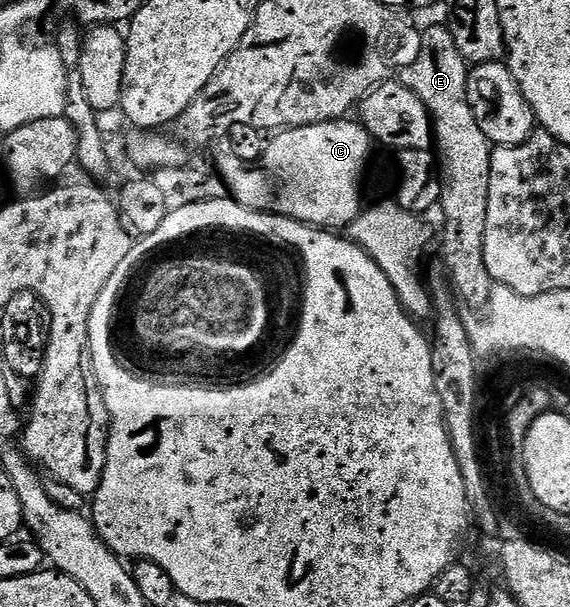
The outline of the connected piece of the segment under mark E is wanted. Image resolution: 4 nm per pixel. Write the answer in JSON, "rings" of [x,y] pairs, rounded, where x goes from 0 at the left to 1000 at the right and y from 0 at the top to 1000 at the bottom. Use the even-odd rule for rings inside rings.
{"rings":[[[789,44],[756,46],[740,54],[740,63],[742,77],[735,82],[735,94],[707,114],[704,137],[725,148],[725,155],[732,155],[756,185],[767,257],[774,265],[774,338],[777,336],[777,349],[784,354],[784,369],[791,374],[791,389],[798,395],[833,402],[828,415],[802,410],[798,422],[784,428],[784,448],[791,453],[791,465],[805,479],[807,491],[821,501],[819,507],[847,511],[860,498],[865,473],[858,445],[851,445],[846,407],[840,407],[851,386],[865,239],[851,227],[844,208],[837,208],[837,194],[819,165],[823,107],[809,82],[802,82],[802,69],[795,69]]]}

